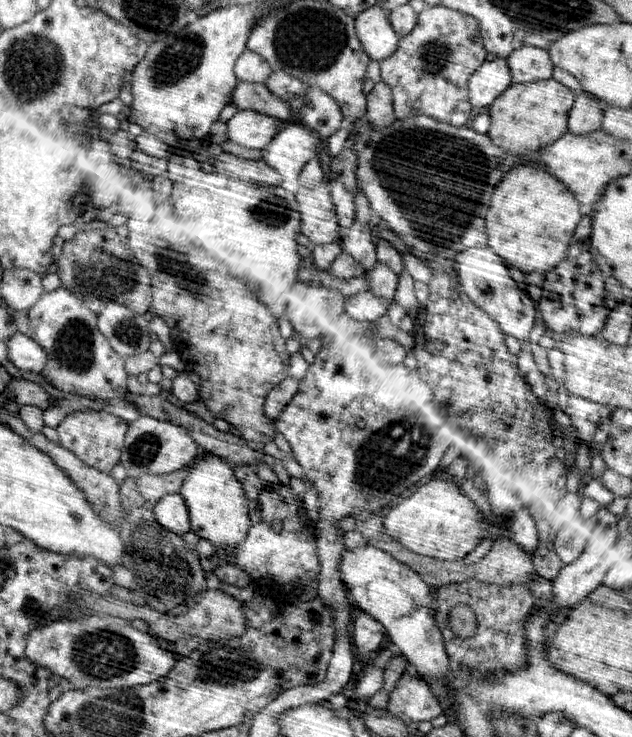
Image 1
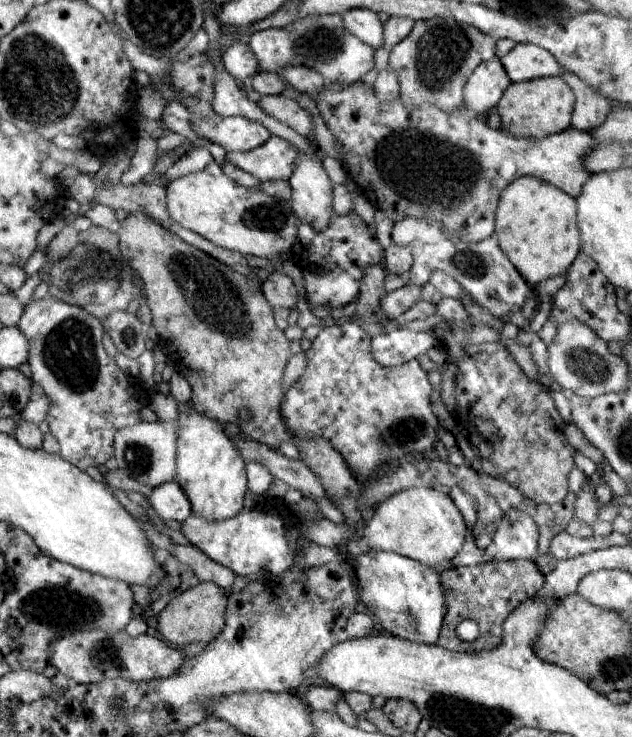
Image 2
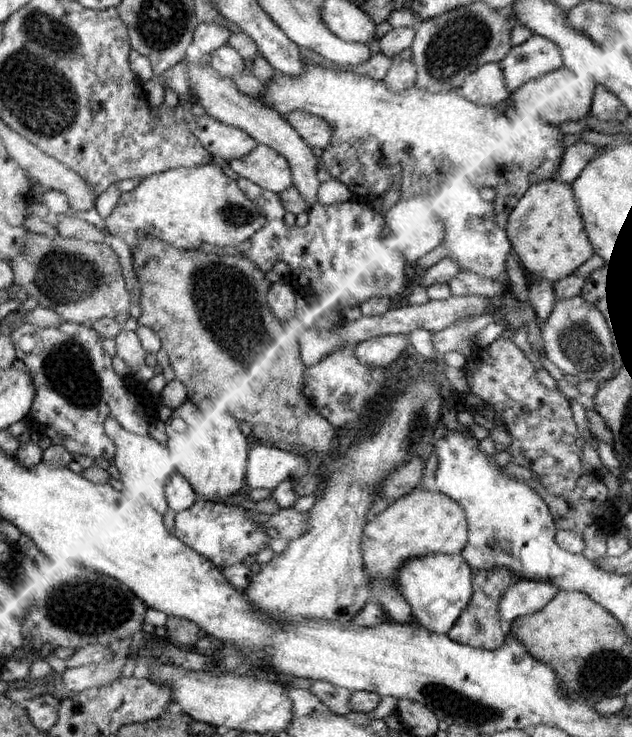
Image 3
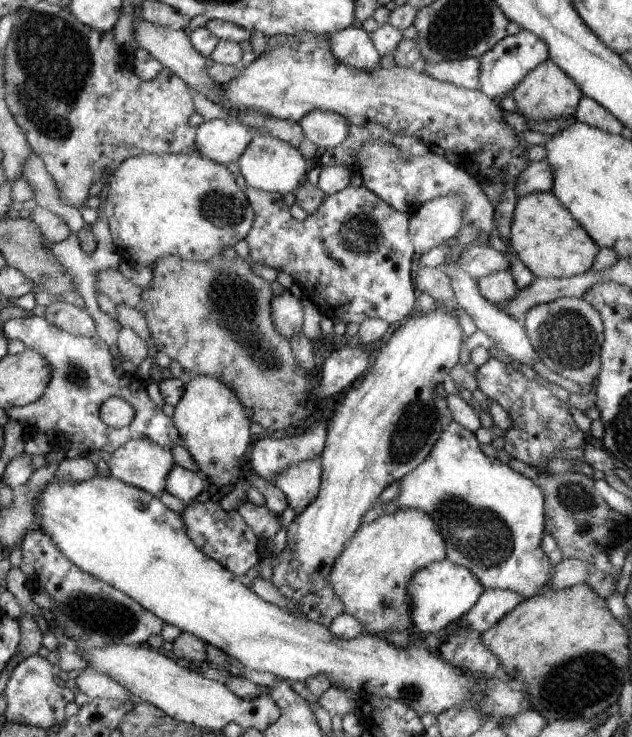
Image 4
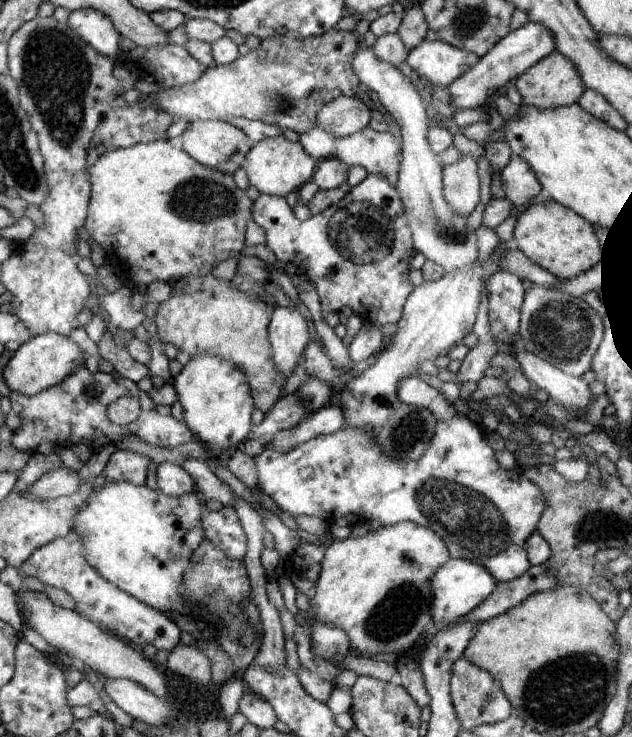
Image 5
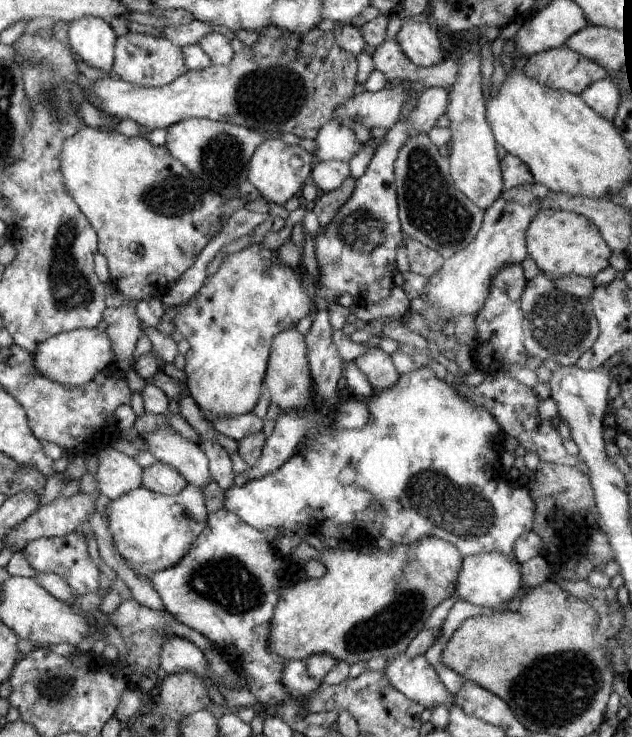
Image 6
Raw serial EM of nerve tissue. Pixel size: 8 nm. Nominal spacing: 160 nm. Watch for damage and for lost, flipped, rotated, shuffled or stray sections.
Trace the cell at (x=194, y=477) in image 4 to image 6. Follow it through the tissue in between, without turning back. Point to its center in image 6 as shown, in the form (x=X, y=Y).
(x=163, y=479)

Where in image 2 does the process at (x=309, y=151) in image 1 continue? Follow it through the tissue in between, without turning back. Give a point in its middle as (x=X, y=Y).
(x=277, y=160)

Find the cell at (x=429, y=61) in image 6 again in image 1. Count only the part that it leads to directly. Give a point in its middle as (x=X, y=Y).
(x=494, y=77)

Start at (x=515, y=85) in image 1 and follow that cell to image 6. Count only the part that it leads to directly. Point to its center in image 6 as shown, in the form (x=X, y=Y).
(x=560, y=69)

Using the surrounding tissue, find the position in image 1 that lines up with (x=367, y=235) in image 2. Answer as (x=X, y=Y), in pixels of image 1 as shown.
(x=363, y=232)

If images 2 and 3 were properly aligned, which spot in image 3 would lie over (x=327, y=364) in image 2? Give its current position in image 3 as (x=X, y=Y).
(x=329, y=357)

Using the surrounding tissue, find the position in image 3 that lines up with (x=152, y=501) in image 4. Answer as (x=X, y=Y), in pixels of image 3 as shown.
(x=151, y=498)

